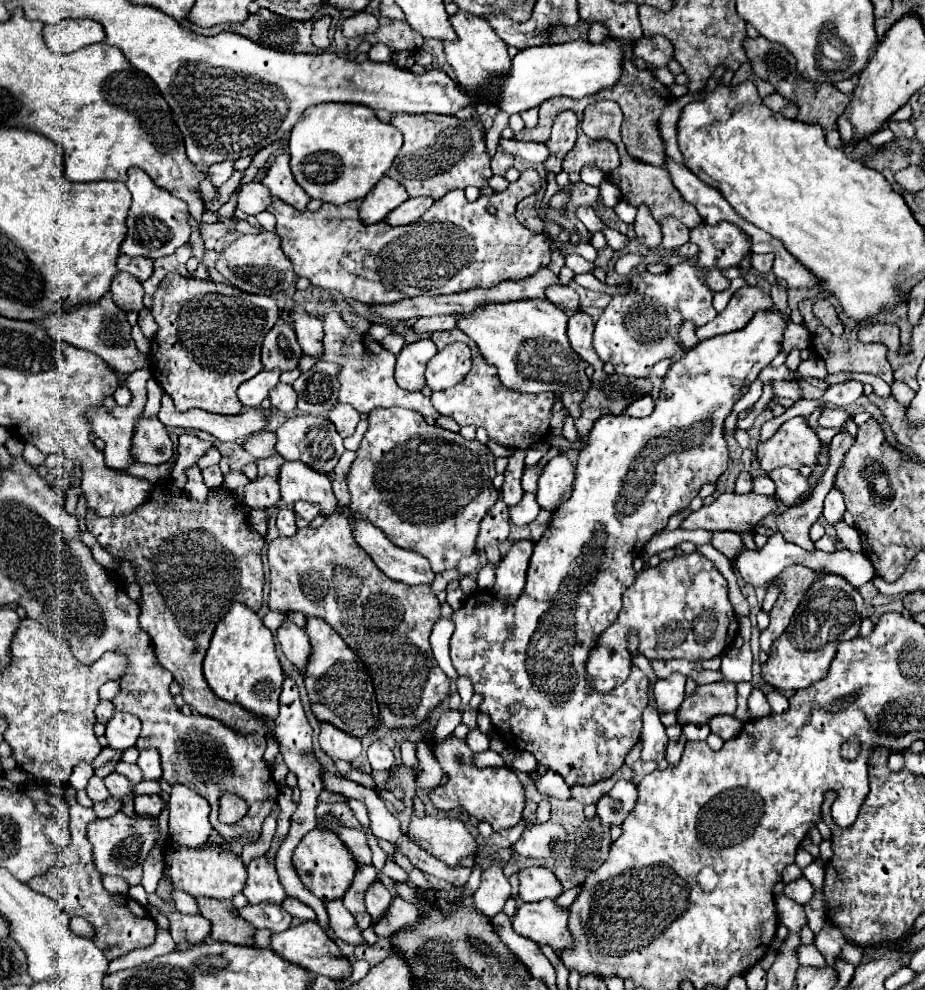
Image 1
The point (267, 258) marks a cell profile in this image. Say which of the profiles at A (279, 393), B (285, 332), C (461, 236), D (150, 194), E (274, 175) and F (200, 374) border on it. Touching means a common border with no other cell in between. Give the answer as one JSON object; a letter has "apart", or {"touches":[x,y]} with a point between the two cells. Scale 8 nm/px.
{"A":"apart","B":"apart","C":{"touches":[285,253]},"D":"apart","E":"apart","F":{"touches":[248,291]}}

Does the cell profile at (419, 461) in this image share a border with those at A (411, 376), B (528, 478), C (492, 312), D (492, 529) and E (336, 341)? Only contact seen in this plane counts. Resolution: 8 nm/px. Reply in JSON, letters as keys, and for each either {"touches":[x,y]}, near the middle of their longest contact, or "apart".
{"A":"apart","B":"apart","C":"apart","D":{"touches":[488,509]},"E":{"touches":[399,407]}}

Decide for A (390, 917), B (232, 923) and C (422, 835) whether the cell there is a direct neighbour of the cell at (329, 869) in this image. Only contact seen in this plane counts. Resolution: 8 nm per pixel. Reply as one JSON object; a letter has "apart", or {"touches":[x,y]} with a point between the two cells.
{"A":"apart","B":"apart","C":"apart"}

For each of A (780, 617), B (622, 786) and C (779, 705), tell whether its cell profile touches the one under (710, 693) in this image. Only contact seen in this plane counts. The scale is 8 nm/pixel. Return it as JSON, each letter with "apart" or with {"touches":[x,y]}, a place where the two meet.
{"A":"apart","B":"apart","C":"apart"}

